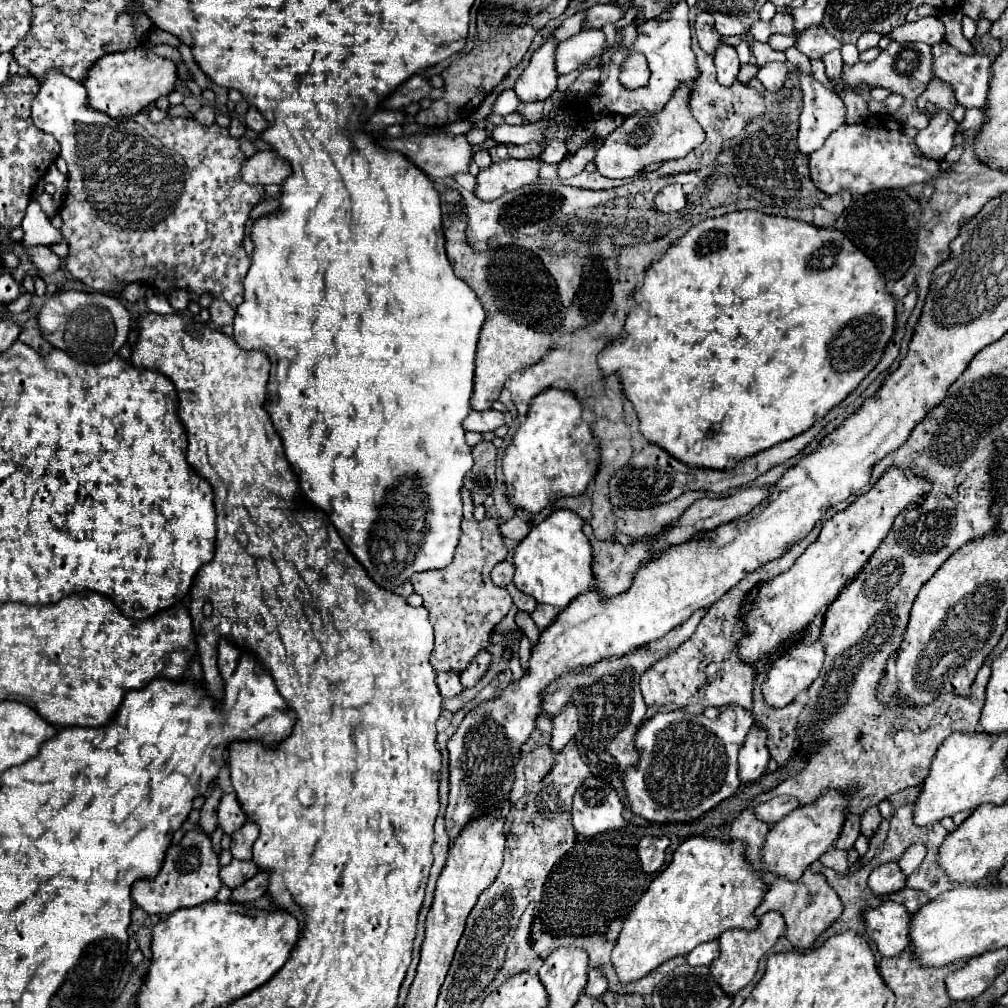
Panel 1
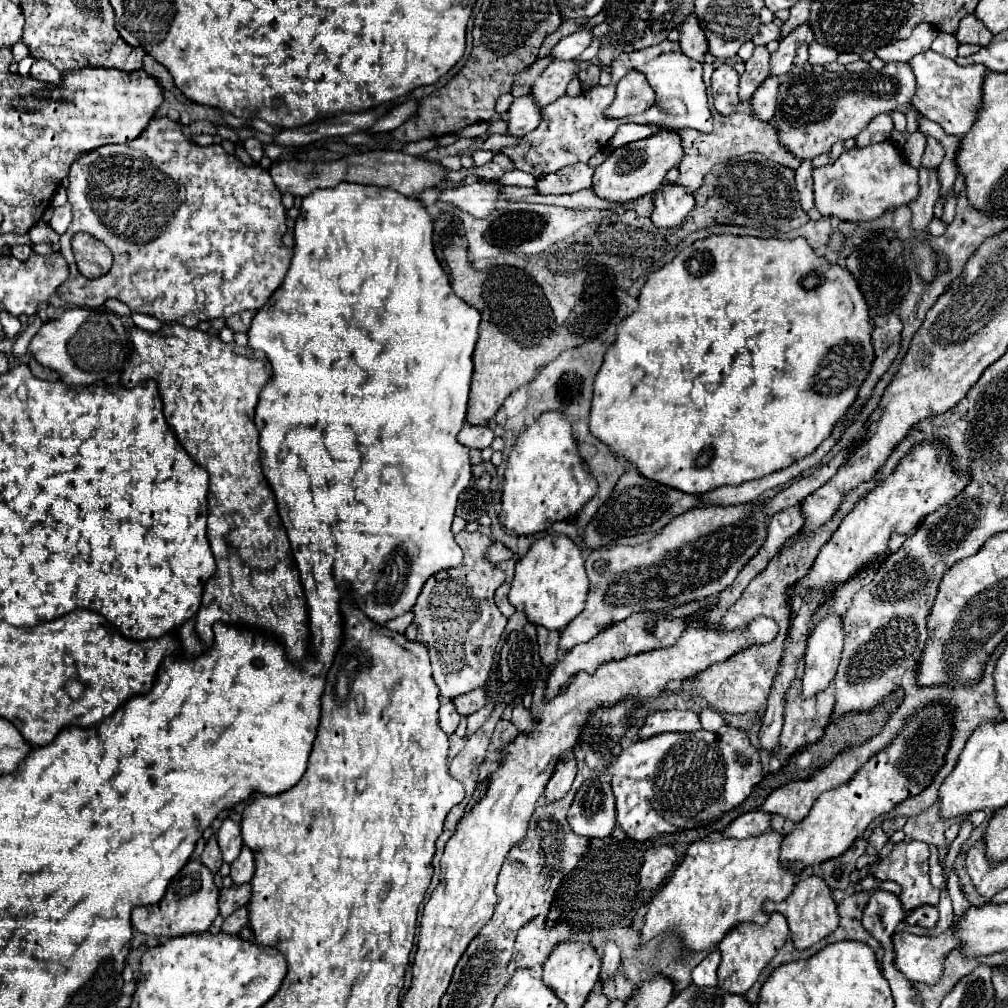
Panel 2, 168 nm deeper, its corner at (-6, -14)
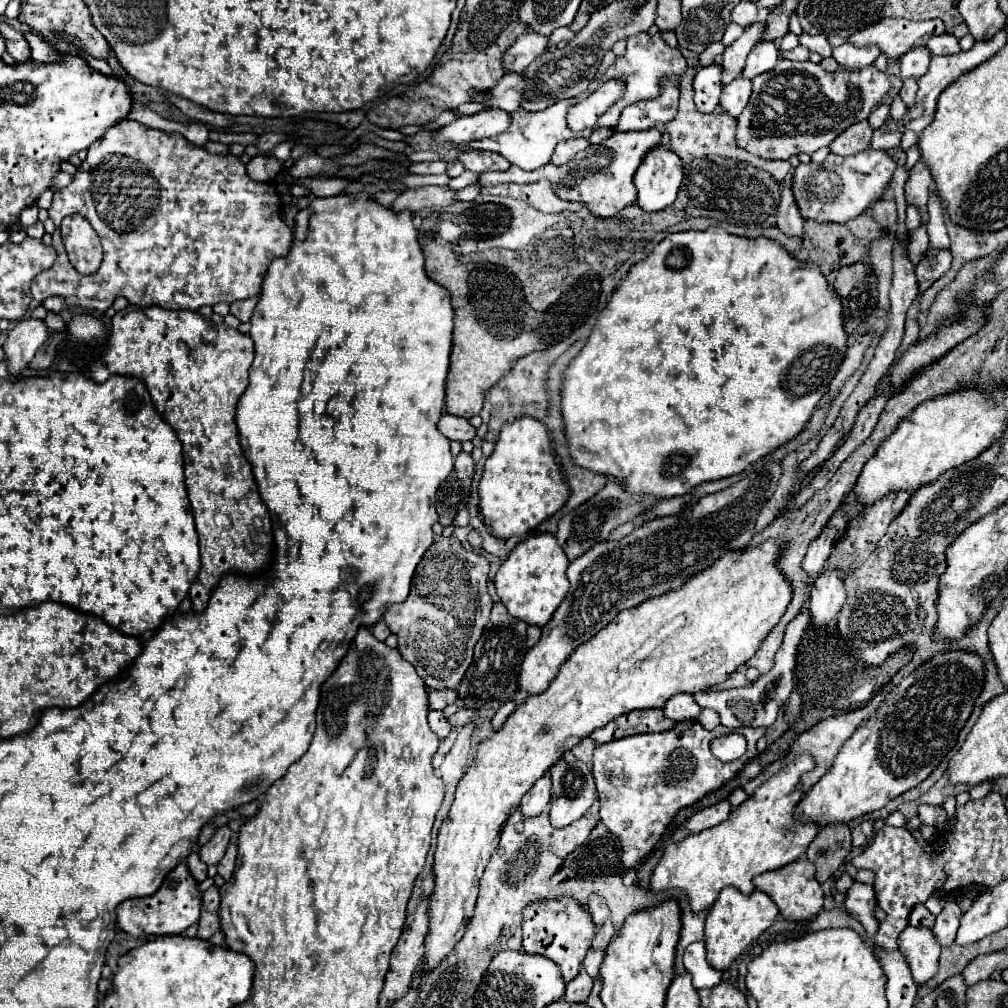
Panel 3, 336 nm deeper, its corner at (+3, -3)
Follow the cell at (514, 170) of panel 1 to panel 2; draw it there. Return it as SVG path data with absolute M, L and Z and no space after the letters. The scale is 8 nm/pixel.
M488 182L488 184L470 184L470 186L458 186L454 190L440 192L438 200L452 204L476 218L484 218L494 210L496 196L500 192L500 184Z

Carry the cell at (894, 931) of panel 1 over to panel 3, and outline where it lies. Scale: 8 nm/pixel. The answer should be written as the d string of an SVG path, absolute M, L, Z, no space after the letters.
M907 925L899 937L899 951L903 953L917 985L929 981L937 973L941 945L933 929L919 929Z

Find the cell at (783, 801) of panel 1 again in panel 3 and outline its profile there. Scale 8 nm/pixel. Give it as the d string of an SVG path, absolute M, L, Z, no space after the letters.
M721 801L717 805L711 805L699 813L695 813L687 823L685 827L691 831L691 833L699 833L703 829L711 829L715 825L719 825L719 821L727 821L729 813L733 811L731 803L729 801Z

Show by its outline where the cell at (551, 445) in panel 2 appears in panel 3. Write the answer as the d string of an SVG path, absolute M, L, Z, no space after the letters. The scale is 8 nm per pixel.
M519 417L501 427L495 451L483 469L479 497L483 521L499 539L529 533L567 503L569 487L553 457L549 429L545 425L535 417Z

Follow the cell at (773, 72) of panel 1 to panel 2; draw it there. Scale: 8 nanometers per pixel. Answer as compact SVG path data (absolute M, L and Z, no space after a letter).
M772 76L762 82L762 86L750 98L750 108L752 108L750 114L752 116L756 116L758 120L770 120L770 116L774 116L778 86L780 86L780 80L772 78Z

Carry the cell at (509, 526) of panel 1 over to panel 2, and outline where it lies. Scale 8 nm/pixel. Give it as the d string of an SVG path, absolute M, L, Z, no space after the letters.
M492 542L490 548L488 548L488 552L486 552L486 560L492 562L492 564L506 562L506 560L510 560L512 556L514 556L512 550L508 550L508 548L506 548L504 544L500 544L500 542Z

